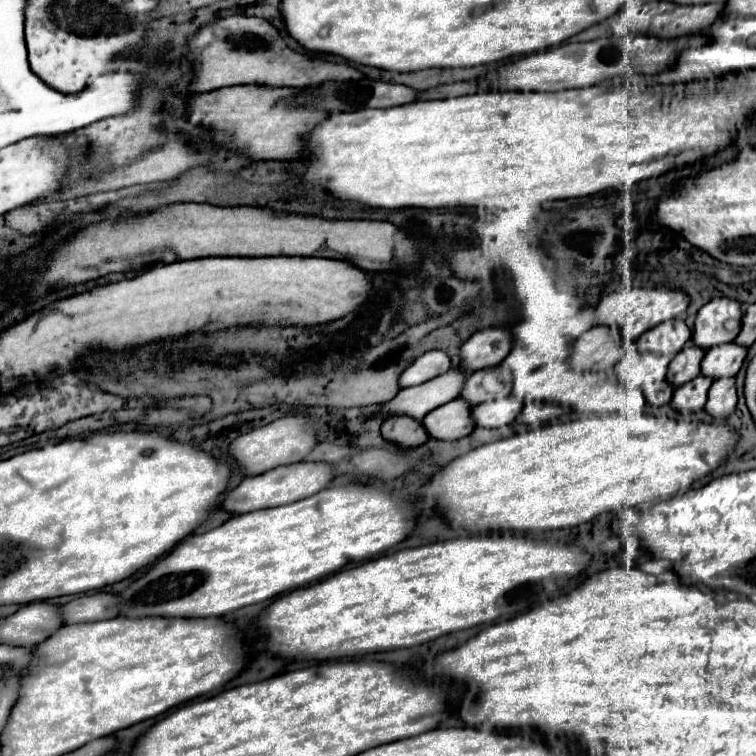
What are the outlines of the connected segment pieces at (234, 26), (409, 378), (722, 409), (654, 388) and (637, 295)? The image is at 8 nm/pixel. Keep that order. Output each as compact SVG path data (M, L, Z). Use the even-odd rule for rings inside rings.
M235 15L199 29L199 33L191 37L191 55L195 63L199 59L195 79L189 87L197 93L247 83L275 87L309 87L321 85L325 81L351 81L365 77L355 67L349 67L345 63L331 63L289 49L281 33L267 19L259 17Z
M427 351L421 357L417 357L401 375L399 383L401 387L413 387L421 385L445 371L451 369L451 359L443 351Z
M721 377L715 379L711 389L709 389L709 399L705 409L717 417L723 419L735 411L737 405L737 387L735 387L735 377Z
M663 379L663 381L657 381L657 383L649 385L649 387L645 389L645 397L647 397L647 401L649 401L651 405L665 405L665 403L671 401L673 389L675 389L675 387L673 387L667 379Z
M671 287L621 289L621 291L613 291L613 293L609 293L607 297L601 299L601 303L597 305L597 321L595 323L619 327L625 343L633 343L647 329L651 329L651 327L667 321L667 319L681 317L687 311L689 303L691 303L689 295L681 289L671 289Z

